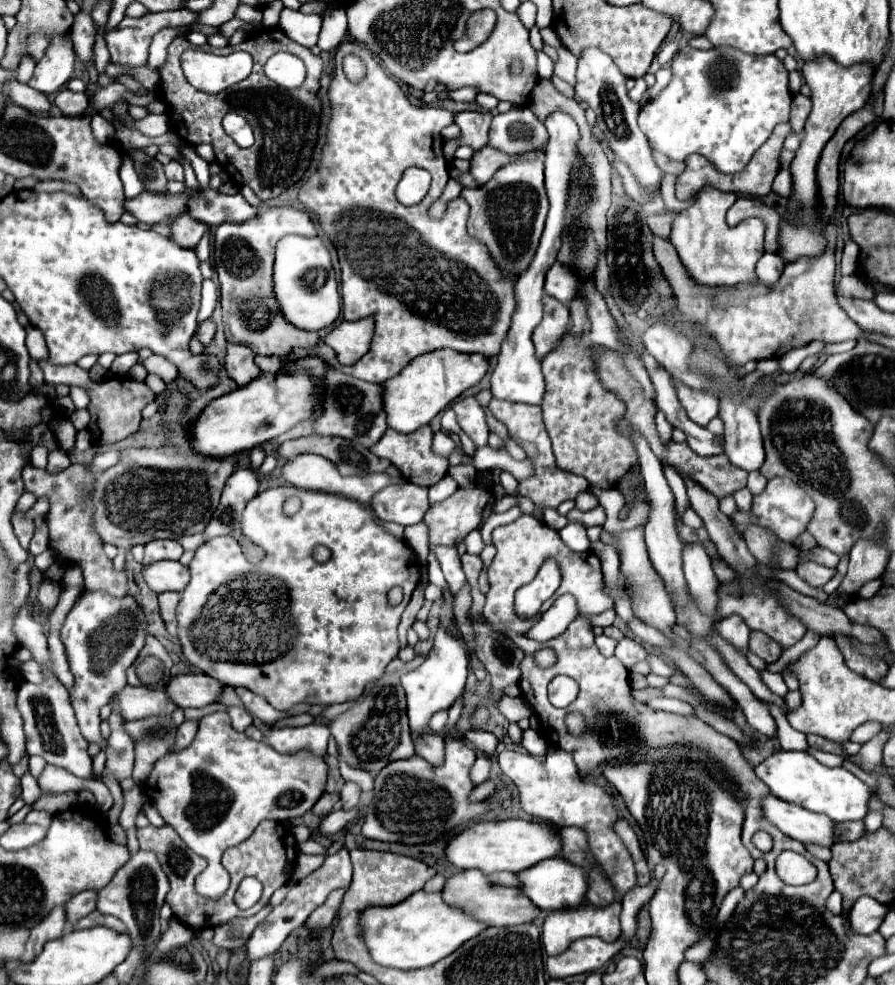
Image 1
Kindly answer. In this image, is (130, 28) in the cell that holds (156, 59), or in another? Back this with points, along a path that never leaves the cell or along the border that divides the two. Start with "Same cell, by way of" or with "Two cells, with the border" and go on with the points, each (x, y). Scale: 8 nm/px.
Two cells, with the border (147, 64), (147, 60), (149, 57), (149, 48), (152, 39), (154, 38), (154, 35), (156, 33), (159, 33), (162, 29), (168, 27), (188, 27)

